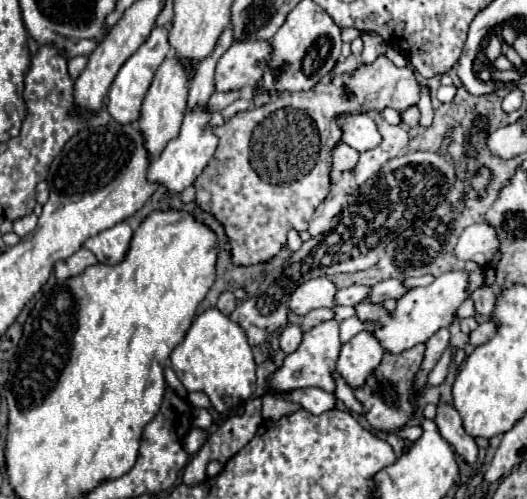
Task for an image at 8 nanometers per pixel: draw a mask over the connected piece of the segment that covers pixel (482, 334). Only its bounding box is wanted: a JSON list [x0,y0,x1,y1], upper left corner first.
[470,320,496,348]

